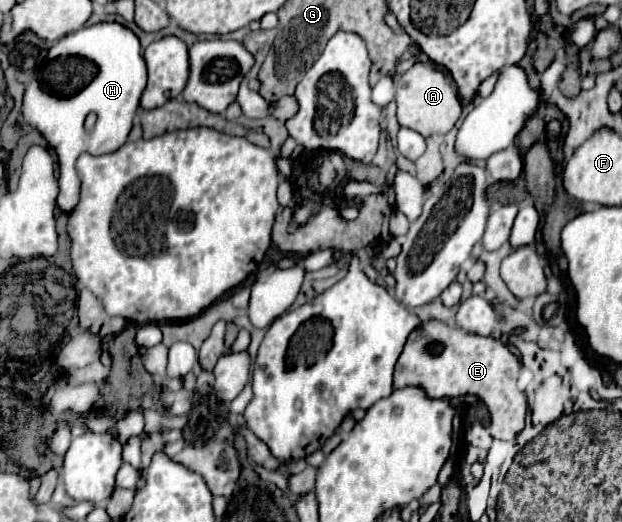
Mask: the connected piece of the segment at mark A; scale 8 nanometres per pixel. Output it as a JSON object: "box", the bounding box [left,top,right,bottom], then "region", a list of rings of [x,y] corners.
{"box":[396,64,462,136],"region":[[[414,64],[396,84],[396,104],[398,104],[398,122],[404,128],[410,128],[422,136],[446,134],[454,128],[456,120],[462,114],[462,104],[458,100],[456,84],[438,68],[426,64]]]}

